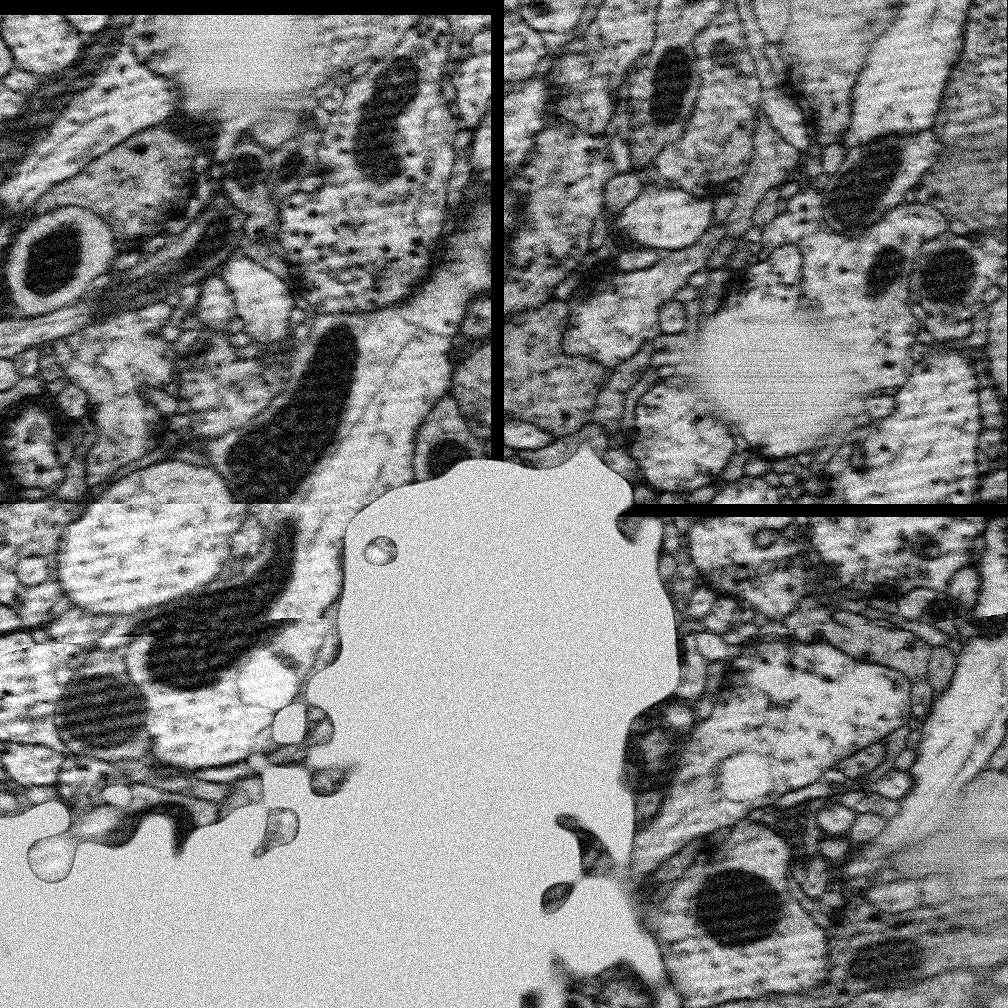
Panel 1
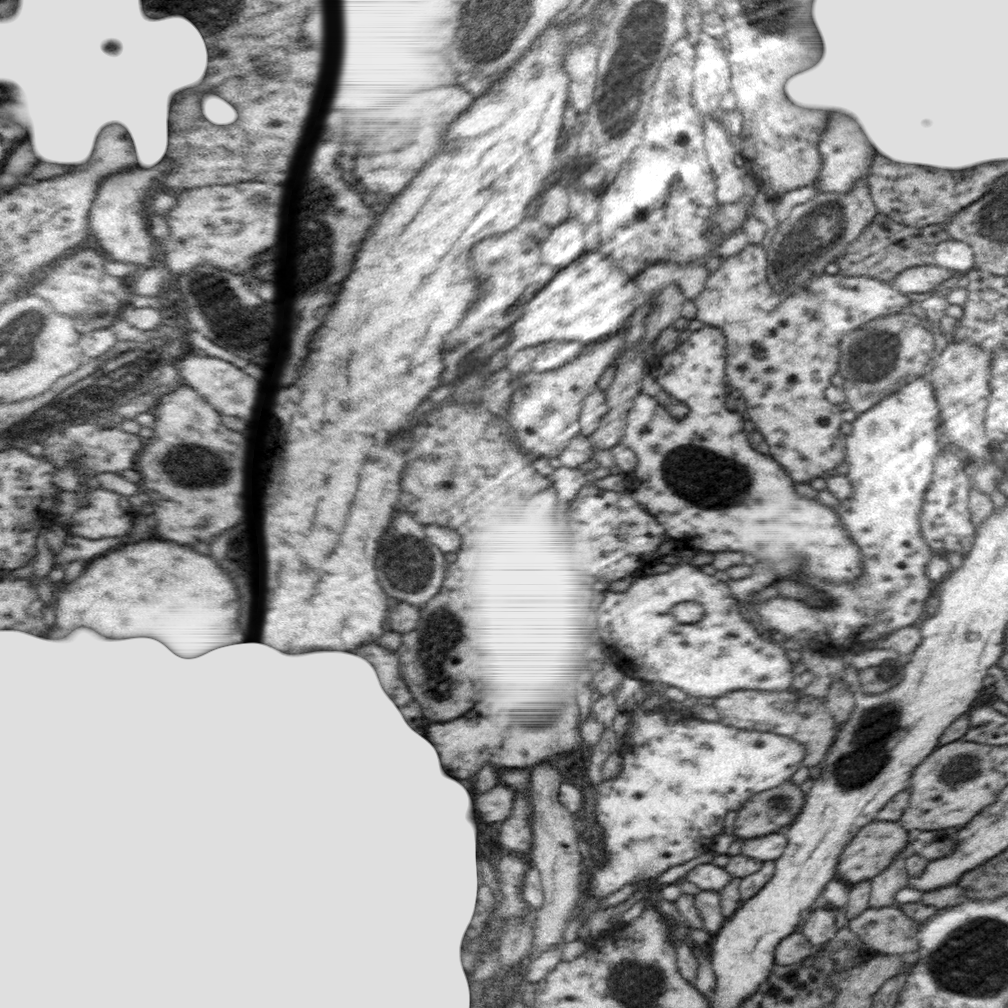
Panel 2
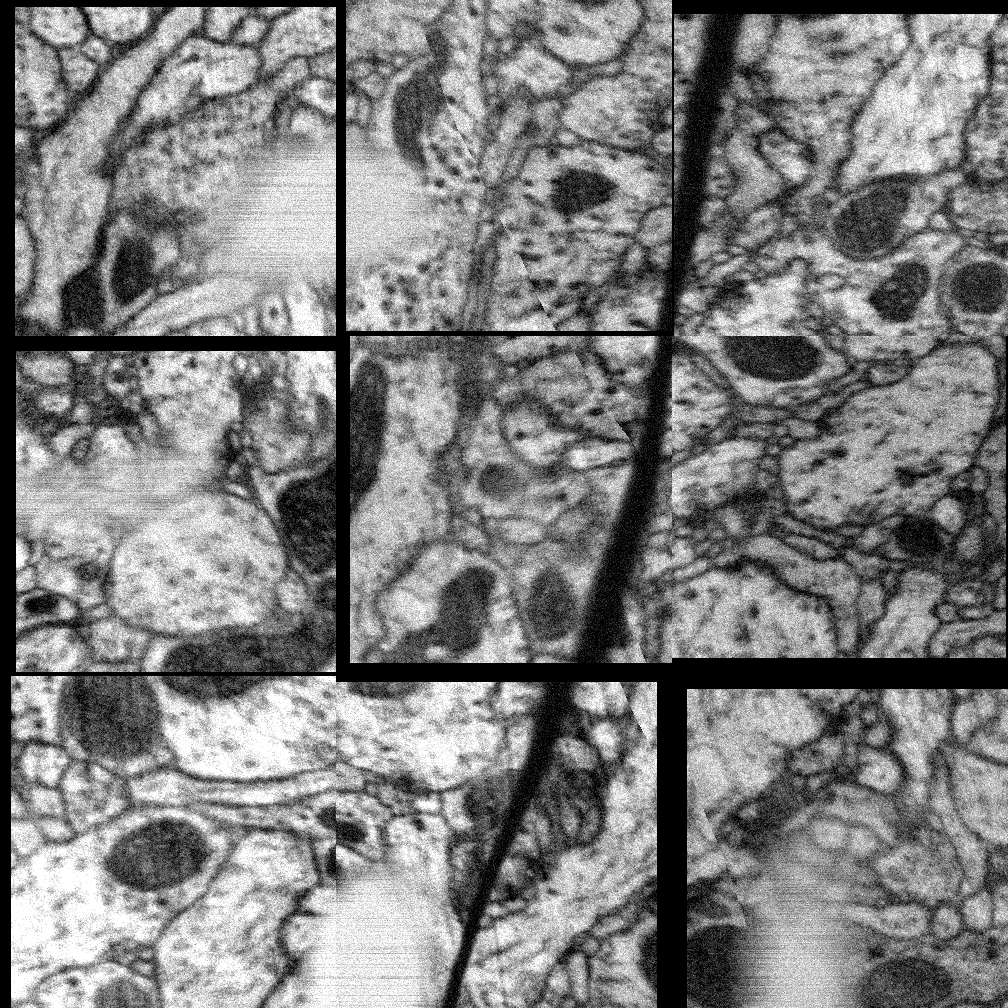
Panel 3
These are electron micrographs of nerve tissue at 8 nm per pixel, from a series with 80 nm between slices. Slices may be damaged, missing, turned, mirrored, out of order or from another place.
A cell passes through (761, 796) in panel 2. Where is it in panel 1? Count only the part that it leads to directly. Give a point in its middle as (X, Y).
(863, 762)

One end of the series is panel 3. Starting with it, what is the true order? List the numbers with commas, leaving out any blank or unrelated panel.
3, 1, 2

